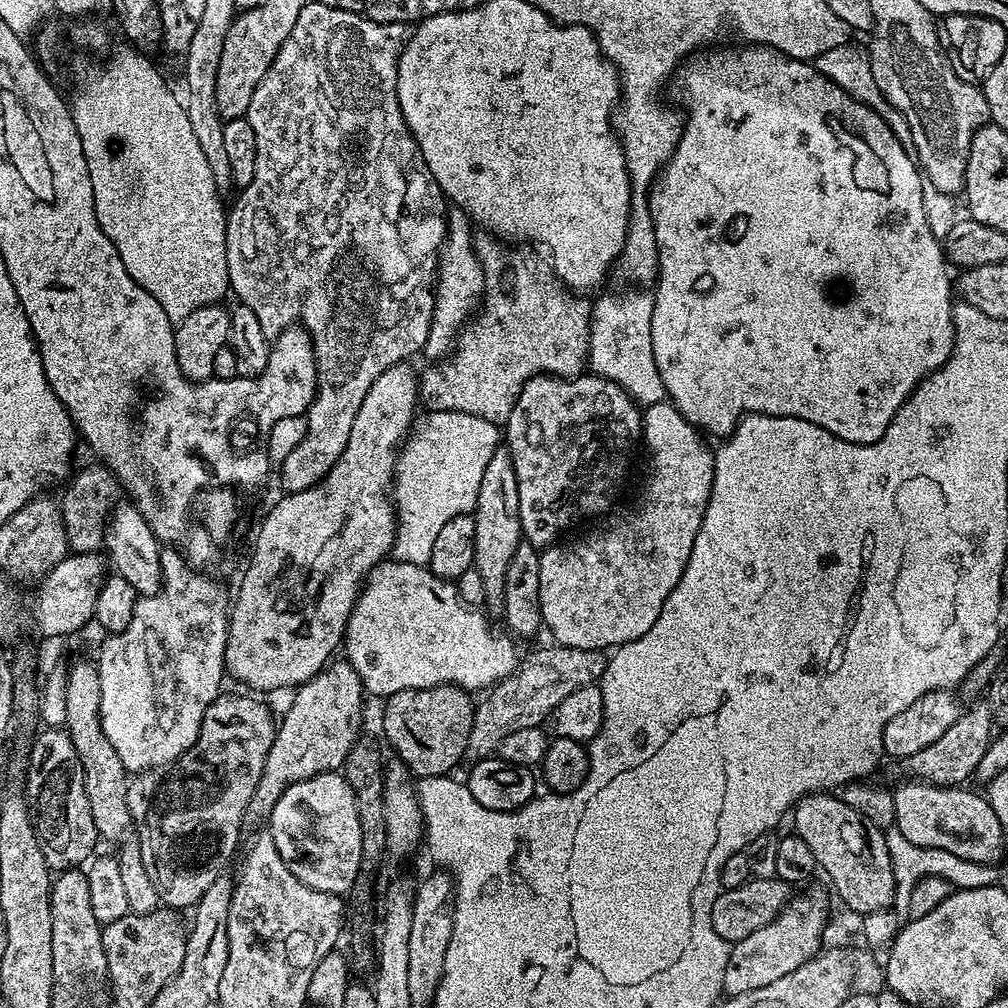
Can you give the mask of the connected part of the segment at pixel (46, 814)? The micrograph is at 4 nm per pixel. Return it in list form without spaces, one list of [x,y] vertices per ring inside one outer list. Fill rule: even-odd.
[[[63,727],[38,732],[35,733],[36,741],[31,742],[26,752],[28,813],[49,869],[72,870],[83,865],[93,855],[92,847],[98,844],[94,818],[90,818],[90,802],[86,802],[84,768],[74,742]]]

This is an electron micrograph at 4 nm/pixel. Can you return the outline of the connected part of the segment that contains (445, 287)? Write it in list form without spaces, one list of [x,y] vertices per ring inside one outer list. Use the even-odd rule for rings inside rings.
[[[455,206],[449,207],[446,215],[448,232],[444,235],[444,246],[438,253],[438,279],[434,285],[436,309],[432,315],[428,340],[422,349],[423,355],[428,355],[432,362],[449,355],[462,325],[469,319],[468,311],[471,310],[472,303],[475,300],[477,303],[478,298],[483,297],[486,291],[484,265],[480,263],[480,257],[476,254],[474,236],[472,240],[472,231],[474,231],[472,221],[461,208]]]

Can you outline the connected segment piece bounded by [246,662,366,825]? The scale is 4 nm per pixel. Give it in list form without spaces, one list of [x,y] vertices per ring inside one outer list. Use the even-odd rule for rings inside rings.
[[[347,662],[329,663],[317,676],[295,689],[292,705],[279,721],[276,737],[264,759],[264,765],[248,803],[247,823],[256,824],[271,817],[278,798],[291,784],[297,784],[323,772],[343,769],[351,750],[358,743],[360,707],[366,701],[364,683]]]

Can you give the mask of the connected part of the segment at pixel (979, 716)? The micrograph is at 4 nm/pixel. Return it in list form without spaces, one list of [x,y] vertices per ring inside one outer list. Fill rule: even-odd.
[[[976,703],[980,704],[973,708],[965,707],[961,711],[958,722],[954,722],[954,726],[950,726],[942,738],[935,740],[931,746],[926,746],[926,750],[918,750],[918,754],[910,754],[899,761],[905,777],[948,788],[963,785],[966,782],[963,780],[971,781],[975,777],[978,761],[982,759],[982,754],[986,754],[998,728],[987,703]]]

